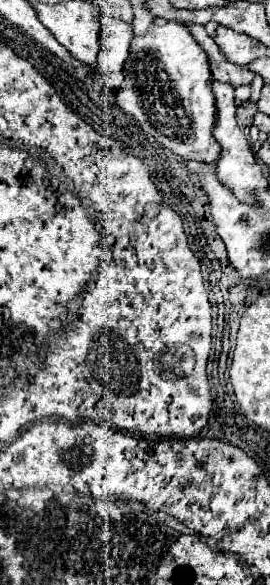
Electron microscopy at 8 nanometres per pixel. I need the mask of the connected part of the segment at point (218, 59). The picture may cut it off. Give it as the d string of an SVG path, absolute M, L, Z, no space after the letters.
M185 23L189 27L189 31L193 33L195 41L205 49L207 57L209 57L209 65L211 65L211 73L213 79L219 83L229 83L233 87L241 87L241 85L249 85L253 81L253 73L241 69L239 65L231 65L223 53L219 51L217 43L207 35L203 25L195 25L195 23Z

